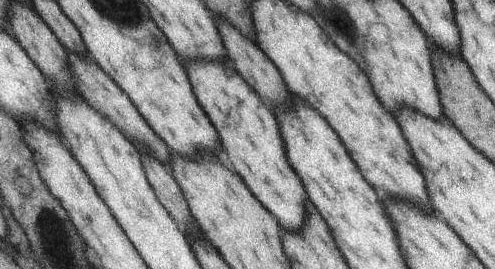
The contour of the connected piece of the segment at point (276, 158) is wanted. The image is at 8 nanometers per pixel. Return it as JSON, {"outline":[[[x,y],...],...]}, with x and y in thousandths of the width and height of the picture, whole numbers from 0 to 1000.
{"outline":[[[382,223],[372,234],[390,346],[442,506],[446,569],[489,658],[507,717],[576,855],[606,855],[618,796],[618,710],[578,587],[564,454],[552,401],[477,268],[467,230]]]}

